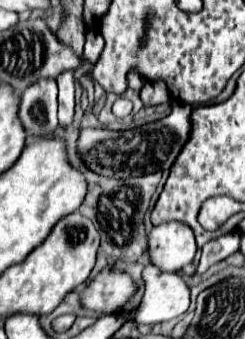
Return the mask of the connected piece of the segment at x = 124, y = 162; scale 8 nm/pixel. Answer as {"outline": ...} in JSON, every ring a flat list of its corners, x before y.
{"outline":[[173,102,173,110,163,120,137,126,131,130,105,130,105,128,83,128,77,138,77,152,83,164,105,178,139,178,155,170,169,170,173,160,187,142,191,106,183,102]]}

